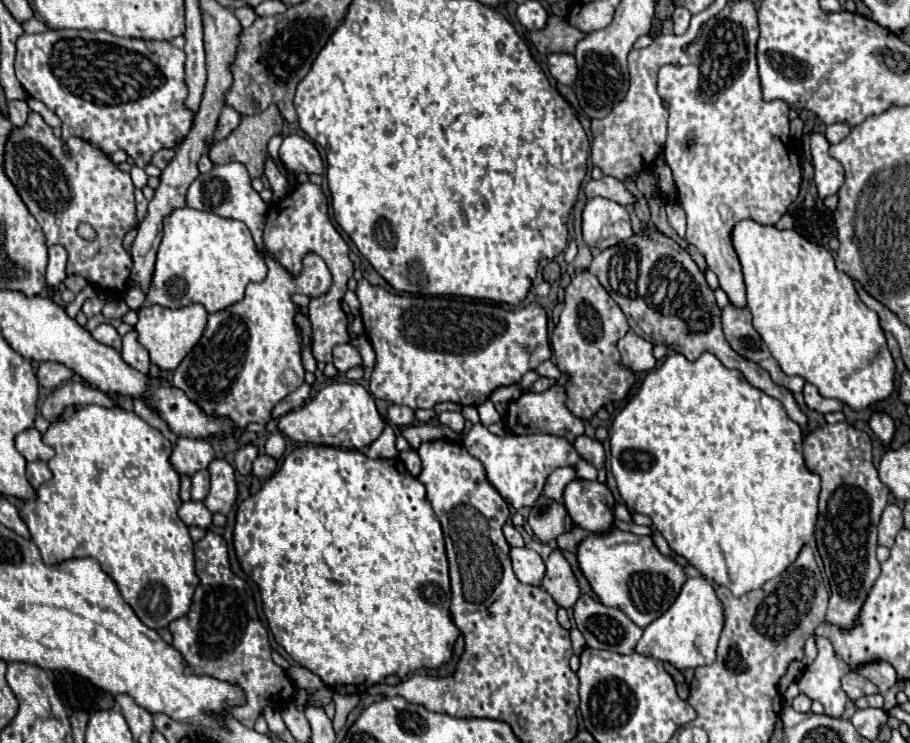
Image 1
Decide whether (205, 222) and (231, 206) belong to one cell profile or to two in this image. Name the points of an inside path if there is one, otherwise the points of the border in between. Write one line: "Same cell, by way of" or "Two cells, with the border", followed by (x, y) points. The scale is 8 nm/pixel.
Two cells, with the border (187, 205), (196, 210), (211, 212), (216, 216), (220, 216), (220, 218), (244, 222), (252, 233), (256, 248), (265, 258)

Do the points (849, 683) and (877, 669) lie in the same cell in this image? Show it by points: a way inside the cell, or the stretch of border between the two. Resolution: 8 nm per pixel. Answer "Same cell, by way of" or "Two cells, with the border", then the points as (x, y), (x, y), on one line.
Two cells, with the border (855, 670), (860, 676), (865, 676), (870, 682), (873, 682), (882, 694)

